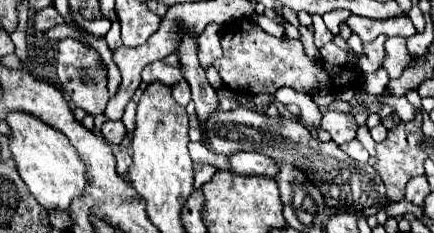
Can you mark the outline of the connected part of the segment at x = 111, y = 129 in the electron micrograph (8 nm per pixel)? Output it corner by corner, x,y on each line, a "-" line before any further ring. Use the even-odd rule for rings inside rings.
107,120
101,128
101,134
109,144
121,144
123,138
127,136
127,128
123,120

